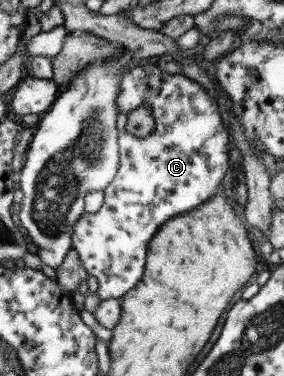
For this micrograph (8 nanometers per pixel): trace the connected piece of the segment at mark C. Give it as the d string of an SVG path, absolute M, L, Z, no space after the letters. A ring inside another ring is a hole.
M145 63L143 66L140 66L140 68L132 68L129 73L121 79L121 84L118 88L118 96L116 96L116 105L118 105L118 108L116 108L118 109L118 118L116 118L116 131L118 131L118 140L116 140L116 143L118 143L118 170L116 170L116 174L114 174L110 184L102 190L103 203L98 209L98 212L94 212L94 214L86 214L84 212L80 216L80 219L72 224L72 234L70 238L70 246L76 251L76 255L78 255L78 259L80 259L80 263L82 263L86 274L97 278L96 293L98 298L102 300L109 298L119 299L136 285L138 279L143 275L148 243L154 234L156 234L156 231L168 220L185 214L186 212L191 212L191 210L200 206L204 200L210 199L212 194L216 194L216 190L221 186L220 182L222 182L222 178L224 178L224 174L226 174L226 170L228 170L228 161L230 161L227 154L228 127L226 126L221 106L211 98L200 84L189 80L180 73L166 74L166 72L160 70L156 64ZM142 104L146 104L146 106L150 108L150 114L152 114L154 120L154 129L152 129L152 134L148 136L137 137L126 131L126 118L128 112L132 111L136 106L142 106Z

